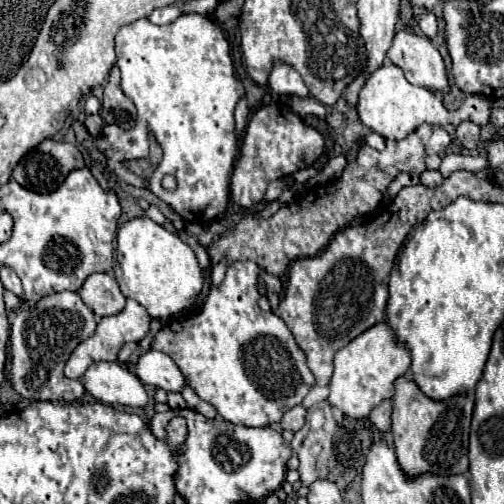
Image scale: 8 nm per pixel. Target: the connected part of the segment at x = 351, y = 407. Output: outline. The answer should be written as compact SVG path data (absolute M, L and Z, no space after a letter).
M381 323L373 329L367 329L359 337L355 337L349 345L335 353L335 371L329 383L327 401L341 409L347 417L367 419L371 409L375 409L381 401L391 399L395 393L395 379L403 377L409 371L409 351L403 345L395 343L393 331L389 325Z

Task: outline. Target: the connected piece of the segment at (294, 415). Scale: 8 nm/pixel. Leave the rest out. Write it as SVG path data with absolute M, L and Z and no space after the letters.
M295 405L295 407L289 409L289 411L285 413L285 417L281 419L281 427L283 427L283 429L291 429L293 433L299 431L299 429L303 427L305 413L307 413L307 407L303 407L303 405Z

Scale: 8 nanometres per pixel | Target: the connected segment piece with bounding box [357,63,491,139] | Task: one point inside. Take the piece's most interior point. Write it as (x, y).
(388, 104)

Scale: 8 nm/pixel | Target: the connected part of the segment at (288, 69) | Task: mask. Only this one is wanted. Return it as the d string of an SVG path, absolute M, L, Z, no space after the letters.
M275 65L269 77L269 87L277 95L297 95L297 97L309 97L309 89L301 75L291 65Z

